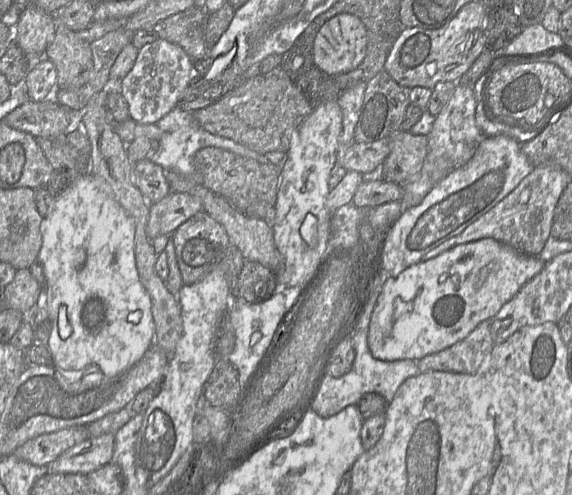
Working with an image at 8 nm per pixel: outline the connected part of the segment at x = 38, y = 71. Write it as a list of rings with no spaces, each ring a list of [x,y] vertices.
[[[43,56],[43,60],[25,75],[24,80],[27,83],[28,96],[31,101],[50,98],[57,88],[56,67],[50,59]]]

